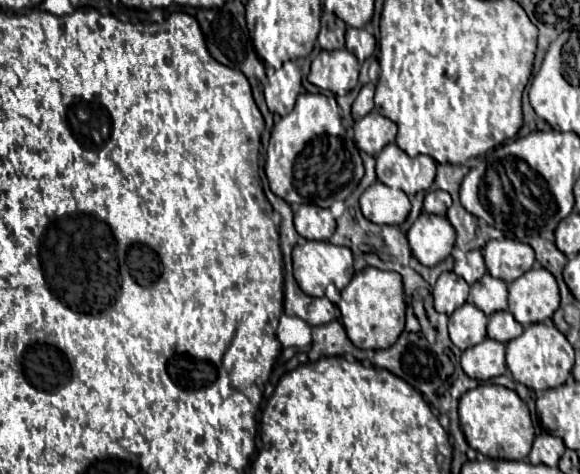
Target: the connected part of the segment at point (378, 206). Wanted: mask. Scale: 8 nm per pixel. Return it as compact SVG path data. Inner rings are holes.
M375 181L359 199L363 215L377 225L399 225L407 219L411 203L401 189L391 189Z

